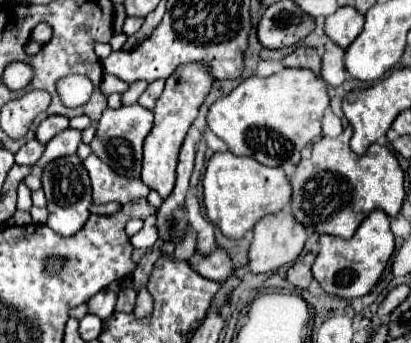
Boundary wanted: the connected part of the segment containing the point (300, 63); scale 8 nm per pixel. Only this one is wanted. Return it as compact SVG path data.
M296 48L290 56L282 60L284 66L290 68L310 68L316 76L320 76L320 54L314 48Z

